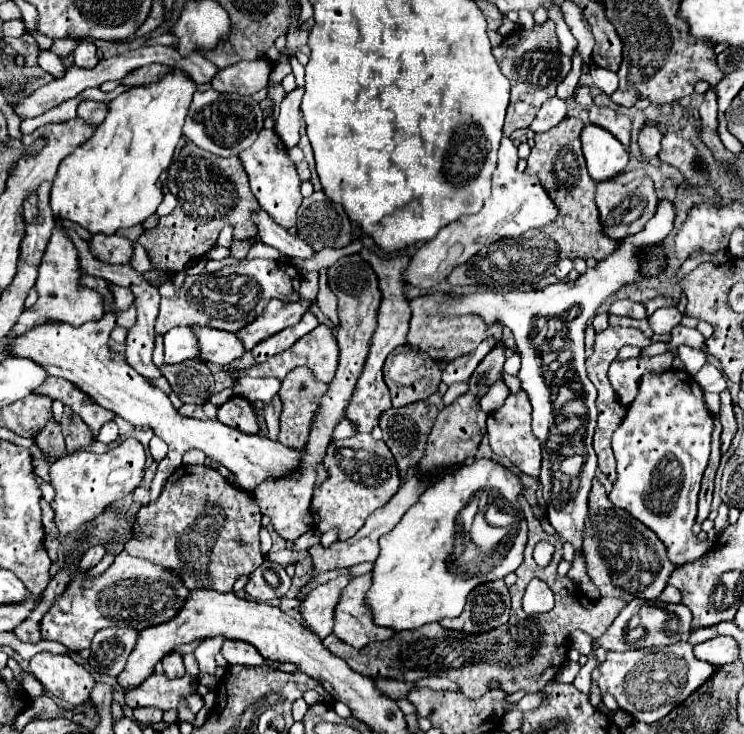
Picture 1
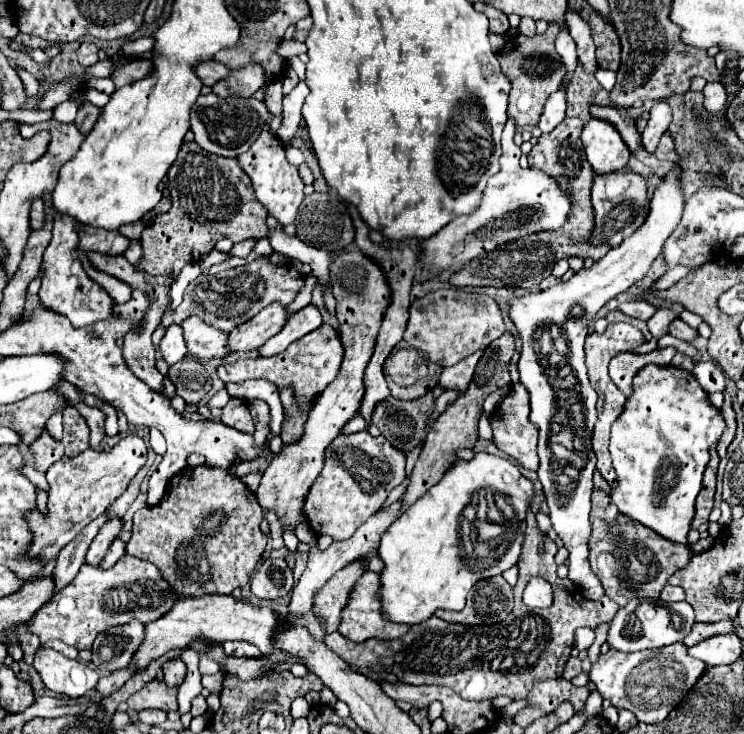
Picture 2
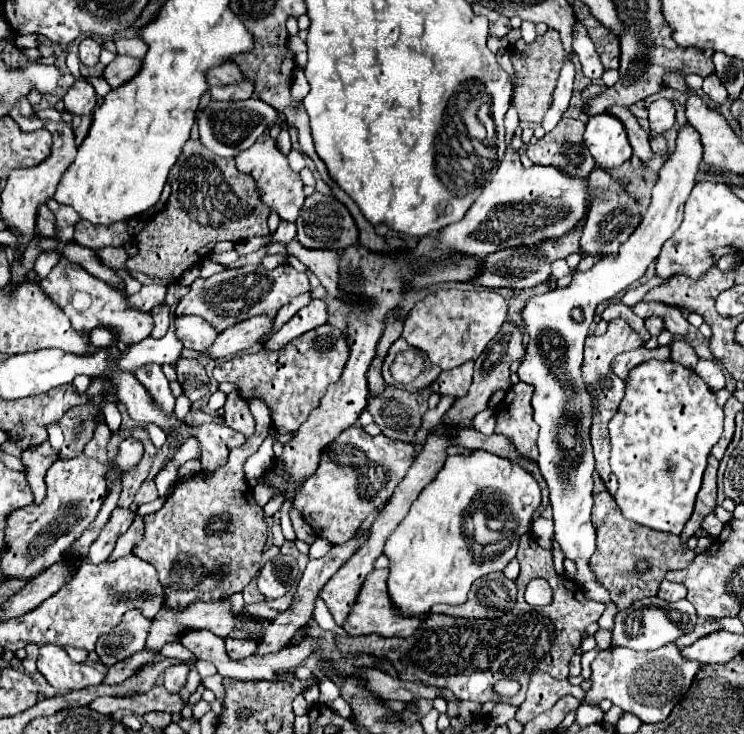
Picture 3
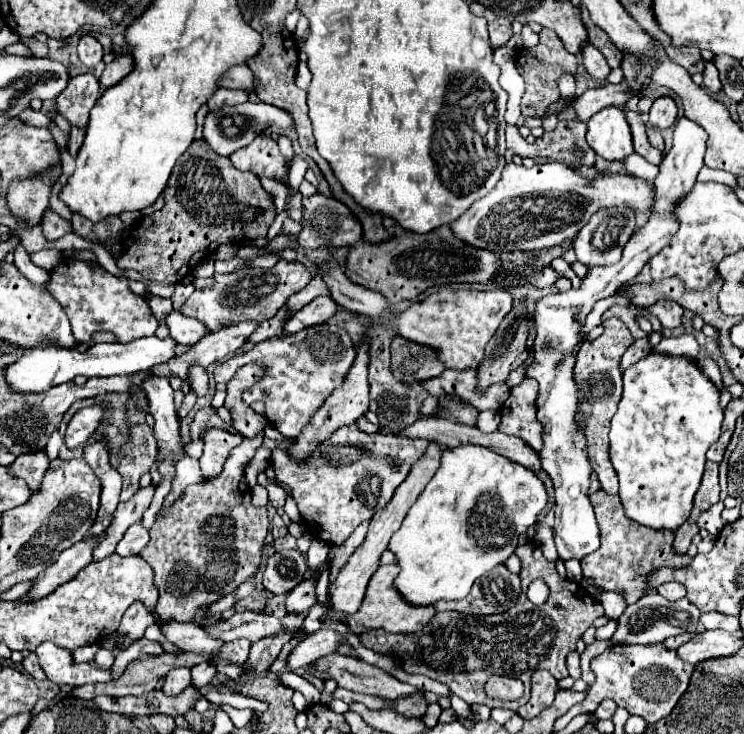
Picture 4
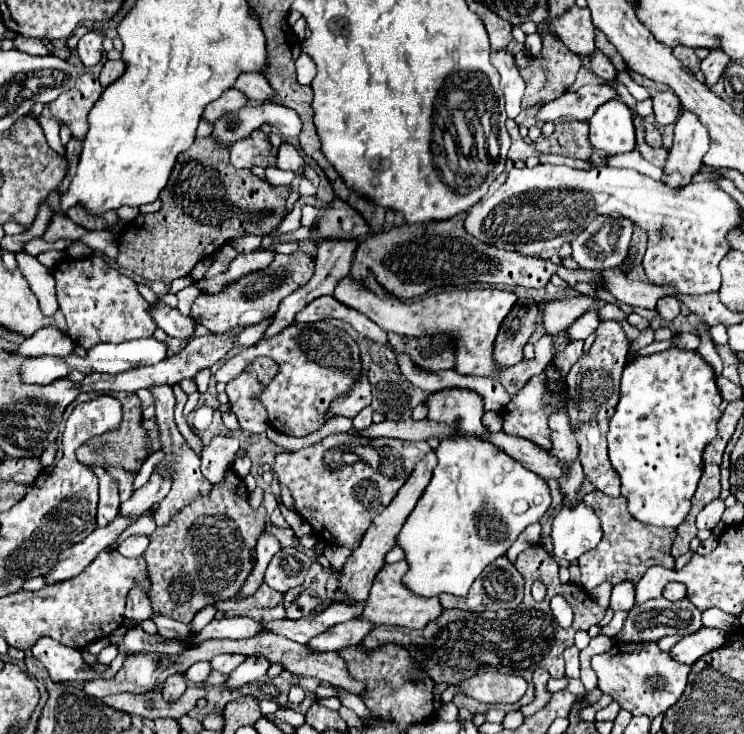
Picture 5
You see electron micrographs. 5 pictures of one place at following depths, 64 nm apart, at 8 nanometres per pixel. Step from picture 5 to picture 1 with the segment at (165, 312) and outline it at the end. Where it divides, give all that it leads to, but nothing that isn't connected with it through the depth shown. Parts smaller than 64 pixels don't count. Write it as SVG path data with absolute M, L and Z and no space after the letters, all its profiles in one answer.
M190 326L192 334L200 342L200 358L204 362L214 362L220 366L228 366L232 360L244 354L240 340L232 332L212 330L208 326Z

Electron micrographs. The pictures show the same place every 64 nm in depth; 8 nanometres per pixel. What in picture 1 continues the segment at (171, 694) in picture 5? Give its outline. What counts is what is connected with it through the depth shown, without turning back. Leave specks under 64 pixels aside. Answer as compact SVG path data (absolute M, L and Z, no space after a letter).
M170 652L162 658L162 666L164 666L164 674L168 678L182 678L186 674L184 670L184 662L182 662L182 654L178 652Z

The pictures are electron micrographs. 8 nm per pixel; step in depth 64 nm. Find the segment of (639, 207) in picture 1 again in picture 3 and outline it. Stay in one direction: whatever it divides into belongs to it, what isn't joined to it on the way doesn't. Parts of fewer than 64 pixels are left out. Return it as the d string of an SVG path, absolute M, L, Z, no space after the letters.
M594 168L588 176L588 186L594 190L602 190L592 204L586 224L582 228L582 238L580 238L580 254L582 256L592 256L592 258L604 258L604 254L616 254L616 250L628 240L628 234L640 224L640 212L636 200L626 192L626 188L616 182L608 172L602 168Z

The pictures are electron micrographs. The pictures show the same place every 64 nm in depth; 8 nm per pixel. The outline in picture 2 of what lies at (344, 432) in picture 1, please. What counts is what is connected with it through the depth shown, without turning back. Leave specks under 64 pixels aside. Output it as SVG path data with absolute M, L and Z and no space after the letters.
M356 415L344 428L342 434L352 434L366 429L366 421L362 416Z

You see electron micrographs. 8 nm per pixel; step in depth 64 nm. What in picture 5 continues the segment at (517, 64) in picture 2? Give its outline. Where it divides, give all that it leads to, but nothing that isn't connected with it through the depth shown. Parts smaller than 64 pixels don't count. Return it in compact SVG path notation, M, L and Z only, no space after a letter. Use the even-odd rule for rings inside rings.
M546 36L544 38L544 48L542 48L542 58L532 58L528 70L522 72L522 78L526 82L526 92L522 98L522 108L530 108L536 104L546 104L554 98L558 98L560 94L564 94L576 80L576 75L582 66L580 56L572 54L558 38L554 36ZM544 68L548 72L544 72Z

